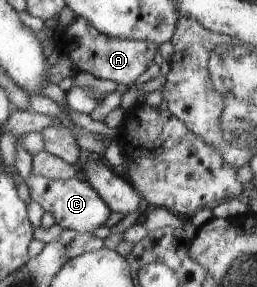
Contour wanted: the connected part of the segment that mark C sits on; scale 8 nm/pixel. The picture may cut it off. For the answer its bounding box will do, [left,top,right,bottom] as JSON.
[26,172,112,234]

